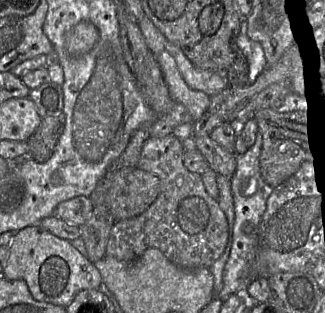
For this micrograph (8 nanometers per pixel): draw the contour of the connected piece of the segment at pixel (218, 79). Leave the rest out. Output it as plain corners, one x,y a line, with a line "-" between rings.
168,40
165,51
174,58
178,71
191,89
202,91
211,97
229,87
224,74
195,67
183,51

